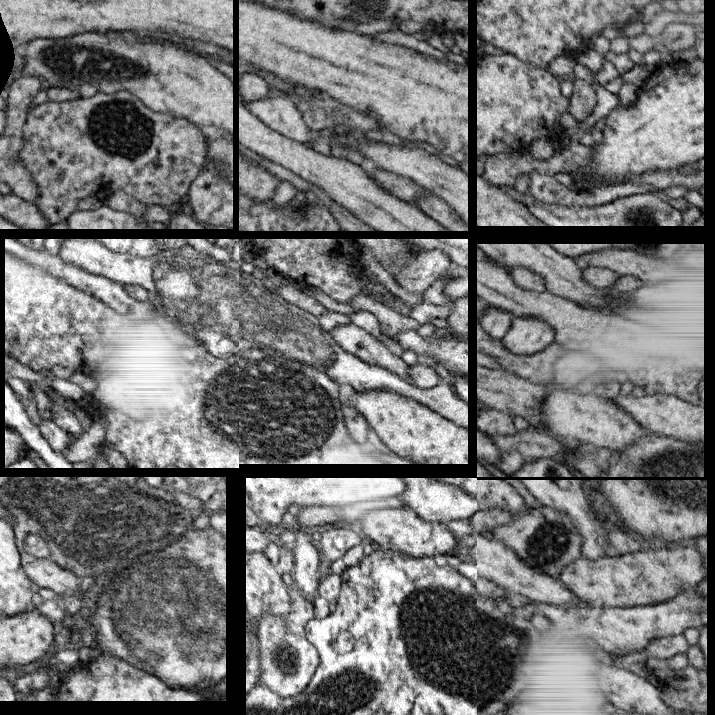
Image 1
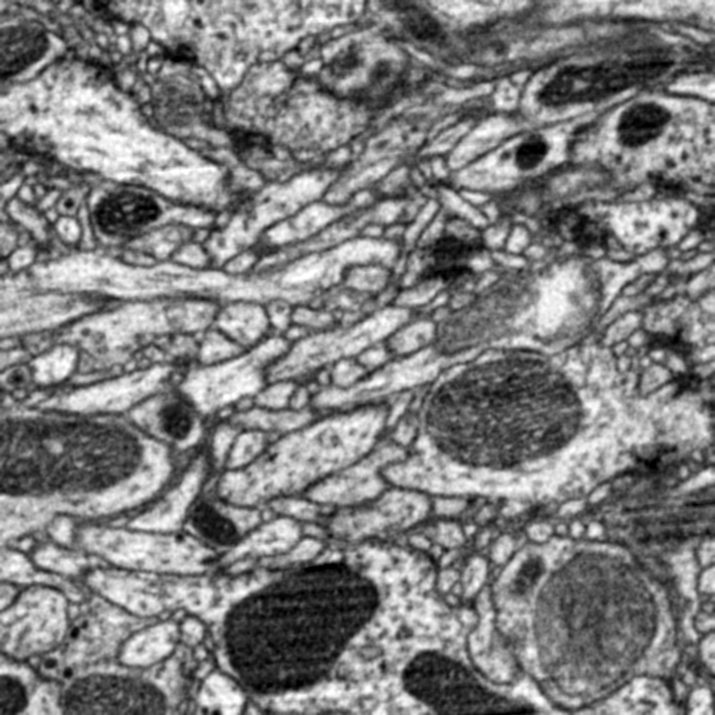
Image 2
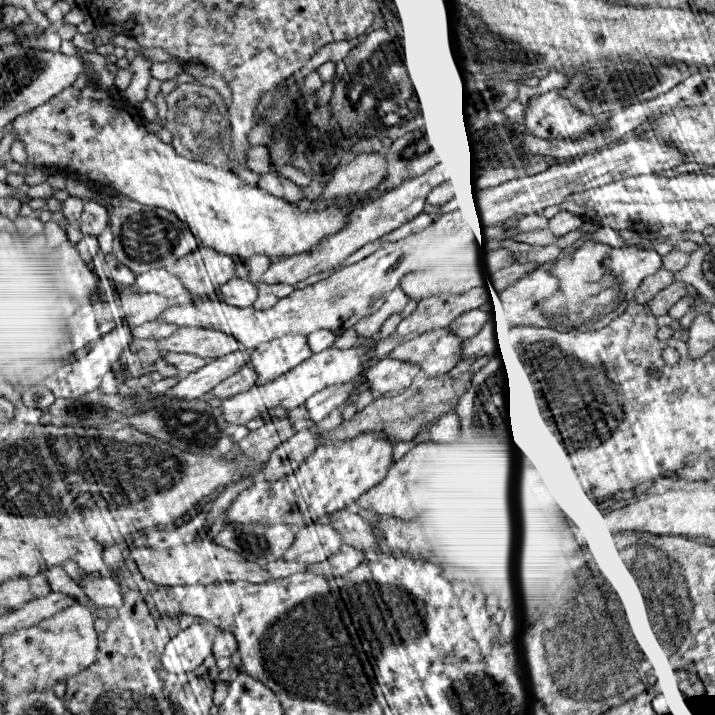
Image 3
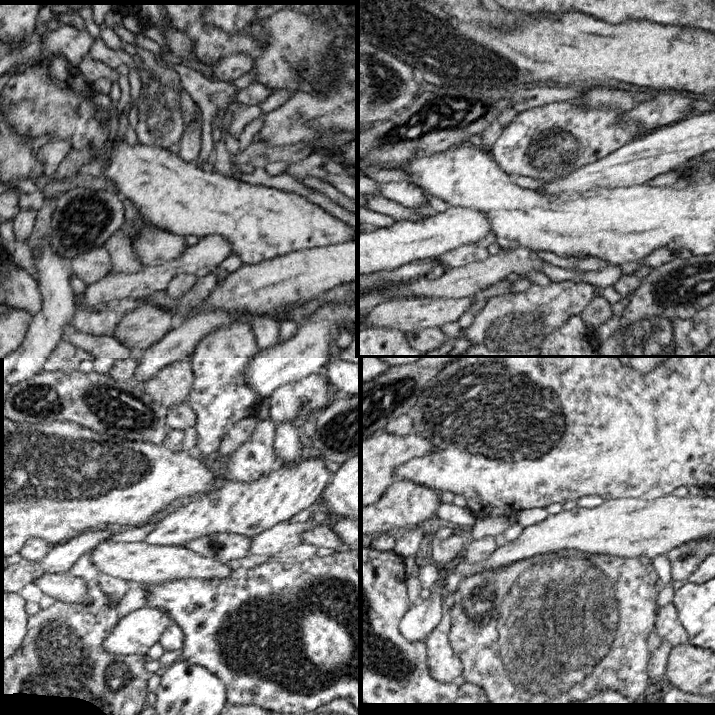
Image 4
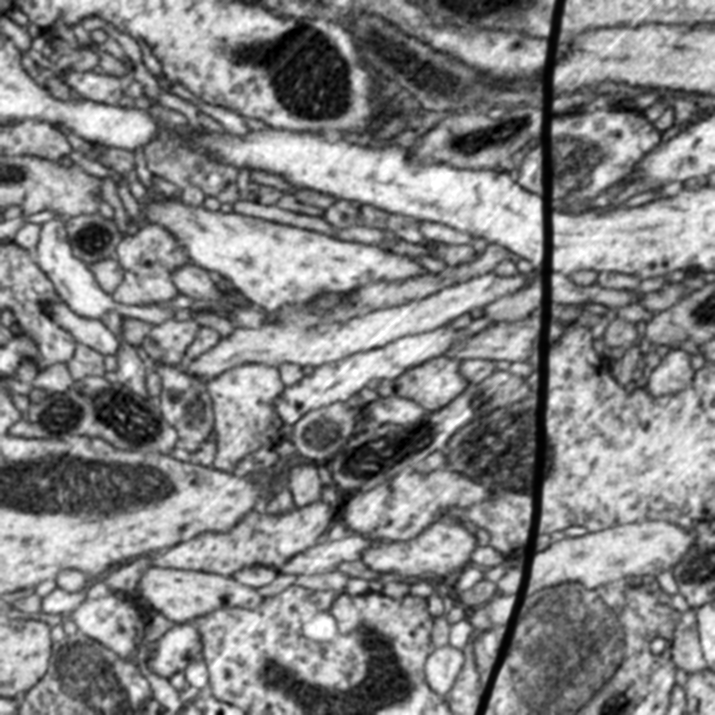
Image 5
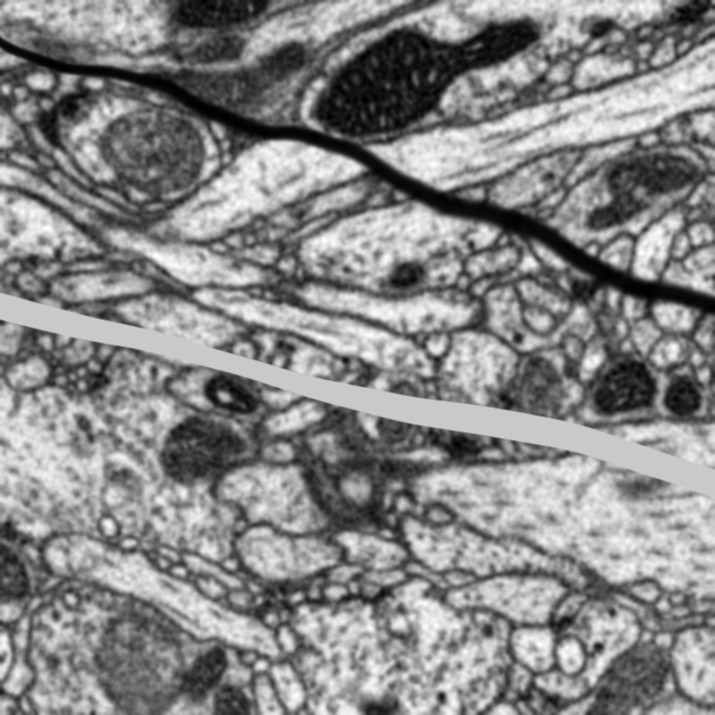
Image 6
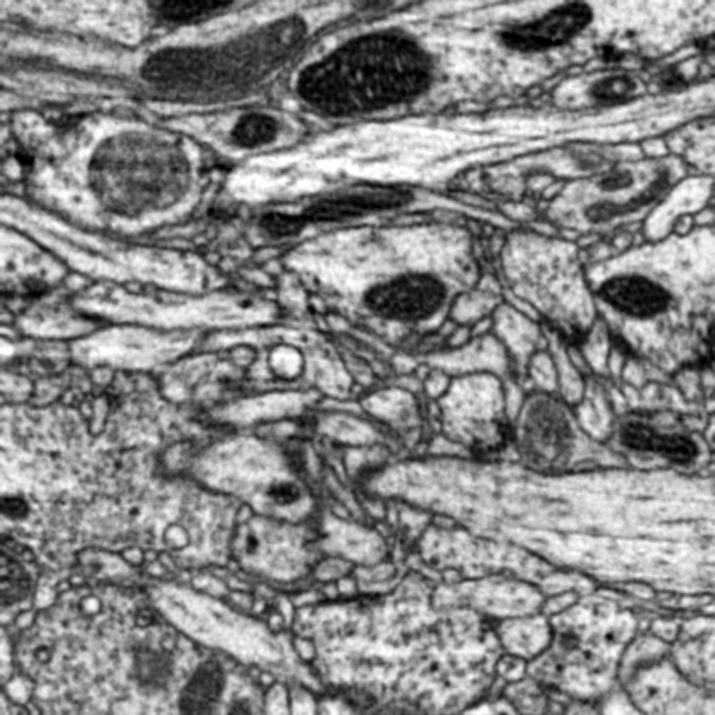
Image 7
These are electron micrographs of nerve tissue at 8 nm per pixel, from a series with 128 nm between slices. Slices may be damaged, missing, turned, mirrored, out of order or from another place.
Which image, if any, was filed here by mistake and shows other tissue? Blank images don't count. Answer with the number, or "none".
none

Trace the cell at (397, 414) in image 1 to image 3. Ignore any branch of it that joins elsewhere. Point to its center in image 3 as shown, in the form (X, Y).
(332, 476)

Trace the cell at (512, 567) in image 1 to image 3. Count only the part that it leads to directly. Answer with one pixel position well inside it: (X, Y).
(315, 543)

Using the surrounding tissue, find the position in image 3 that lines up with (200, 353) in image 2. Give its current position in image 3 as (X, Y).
(229, 377)

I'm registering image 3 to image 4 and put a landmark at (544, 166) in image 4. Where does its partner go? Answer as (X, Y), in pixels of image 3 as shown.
(587, 148)

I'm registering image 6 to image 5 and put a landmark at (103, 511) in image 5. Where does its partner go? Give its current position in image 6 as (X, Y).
(625, 513)

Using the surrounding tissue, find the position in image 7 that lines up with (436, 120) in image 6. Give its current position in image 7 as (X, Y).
(440, 107)

